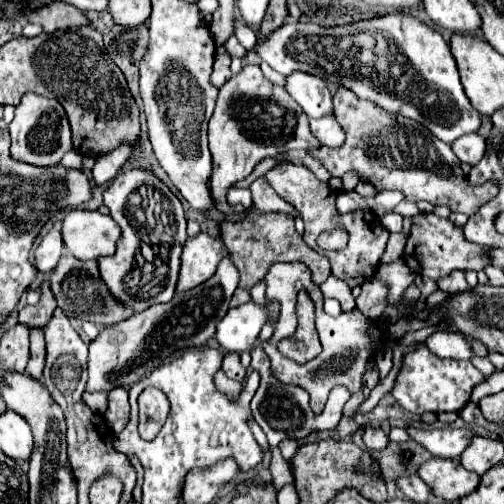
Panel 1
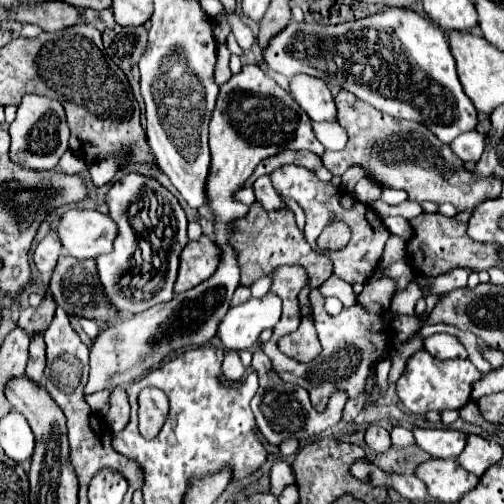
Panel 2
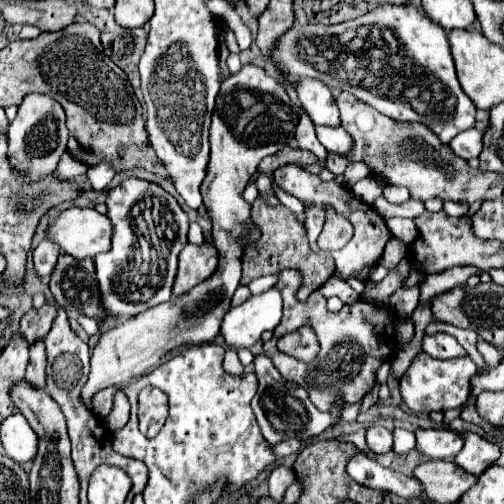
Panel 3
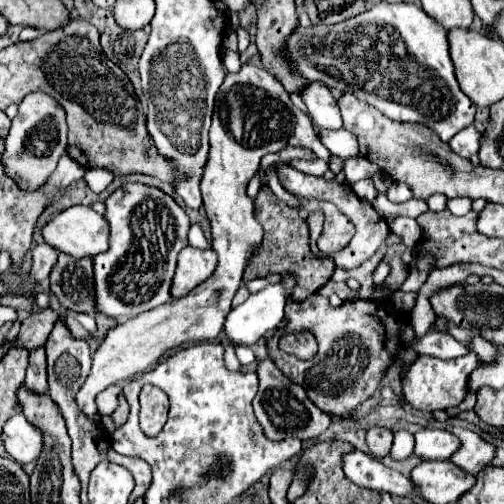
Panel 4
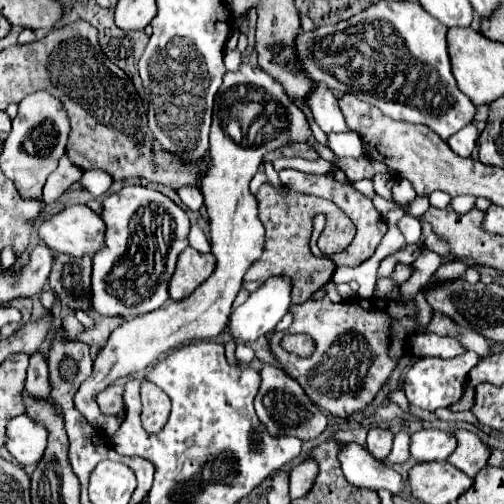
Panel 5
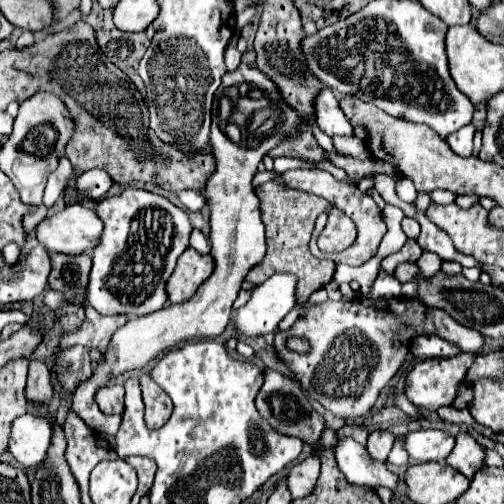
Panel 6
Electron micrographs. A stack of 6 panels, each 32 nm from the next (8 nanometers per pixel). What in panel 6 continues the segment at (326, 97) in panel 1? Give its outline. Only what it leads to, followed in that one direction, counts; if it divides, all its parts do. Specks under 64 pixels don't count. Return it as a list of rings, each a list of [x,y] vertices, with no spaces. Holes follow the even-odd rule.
[[[324,88],[316,98],[316,124],[330,138],[354,136],[354,128],[348,124],[348,118],[344,118],[344,112],[330,88]]]

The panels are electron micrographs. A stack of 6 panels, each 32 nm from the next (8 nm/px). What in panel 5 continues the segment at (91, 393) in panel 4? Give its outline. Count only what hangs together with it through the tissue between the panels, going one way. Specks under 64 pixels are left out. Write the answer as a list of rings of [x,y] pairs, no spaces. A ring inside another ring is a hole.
[[[242,62],[236,72],[224,74],[224,82],[214,100],[214,116],[210,130],[212,162],[200,184],[200,190],[204,194],[204,204],[210,216],[210,242],[212,242],[210,246],[212,254],[216,256],[216,270],[206,282],[202,282],[194,290],[190,298],[184,298],[180,302],[170,300],[168,304],[164,304],[154,312],[126,320],[120,328],[116,328],[110,334],[108,344],[100,350],[94,362],[92,376],[82,382],[80,390],[74,396],[76,410],[96,430],[112,436],[120,426],[114,416],[106,416],[100,412],[94,400],[100,390],[104,390],[108,384],[116,382],[122,376],[144,372],[144,368],[148,368],[154,360],[158,360],[160,354],[166,354],[172,348],[178,348],[180,344],[202,338],[212,340],[226,328],[228,316],[232,312],[232,302],[242,286],[242,278],[246,270],[256,260],[260,260],[264,252],[264,226],[258,220],[258,202],[256,196],[252,196],[250,192],[250,180],[256,174],[266,152],[300,140],[312,144],[324,160],[342,169],[351,183],[365,178],[371,179],[379,171],[392,173],[386,165],[370,158],[340,158],[332,150],[320,146],[312,136],[306,114],[296,104],[292,104],[284,94],[282,86],[274,82],[258,66]],[[232,122],[238,122],[238,128],[234,128]]]

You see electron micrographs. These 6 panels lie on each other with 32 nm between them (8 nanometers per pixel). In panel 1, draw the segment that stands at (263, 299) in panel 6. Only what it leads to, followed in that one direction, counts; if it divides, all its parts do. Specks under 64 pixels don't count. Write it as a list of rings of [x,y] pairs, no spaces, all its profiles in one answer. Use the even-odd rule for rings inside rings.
[[[254,300],[230,308],[228,314],[218,322],[216,338],[224,352],[242,352],[252,350],[258,342],[258,334],[264,324],[272,324],[278,320],[278,302],[266,300],[266,304],[258,304]]]

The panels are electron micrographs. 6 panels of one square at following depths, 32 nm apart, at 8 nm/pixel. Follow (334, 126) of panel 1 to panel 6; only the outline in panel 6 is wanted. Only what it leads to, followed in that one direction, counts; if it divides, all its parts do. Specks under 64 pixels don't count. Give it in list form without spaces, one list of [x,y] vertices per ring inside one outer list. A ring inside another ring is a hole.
[[[356,136],[354,138],[334,138],[334,146],[338,148],[338,152],[348,154],[356,160],[370,160],[372,158],[368,146],[362,140],[358,140]]]

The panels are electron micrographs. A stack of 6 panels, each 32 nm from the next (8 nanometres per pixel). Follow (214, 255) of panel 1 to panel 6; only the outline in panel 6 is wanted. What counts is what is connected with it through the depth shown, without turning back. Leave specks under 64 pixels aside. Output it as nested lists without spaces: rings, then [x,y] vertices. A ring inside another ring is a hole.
[[[188,248],[176,264],[176,270],[172,272],[166,294],[172,304],[182,304],[184,300],[190,300],[196,294],[196,288],[212,274],[214,260],[210,254],[202,256],[194,248]]]

